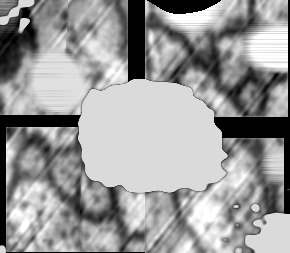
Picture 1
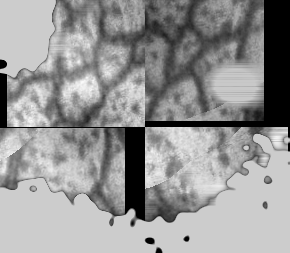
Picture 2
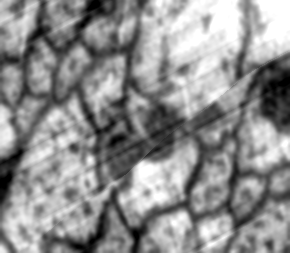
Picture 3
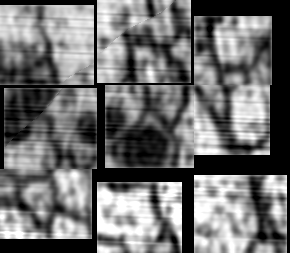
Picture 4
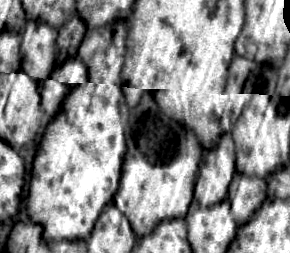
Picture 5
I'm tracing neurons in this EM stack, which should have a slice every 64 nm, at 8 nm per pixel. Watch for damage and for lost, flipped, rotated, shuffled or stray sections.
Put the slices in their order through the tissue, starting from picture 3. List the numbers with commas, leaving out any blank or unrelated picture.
3, 4, 2, 5, 1

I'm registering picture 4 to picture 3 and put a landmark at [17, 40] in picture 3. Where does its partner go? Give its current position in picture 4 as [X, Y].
[226, 54]

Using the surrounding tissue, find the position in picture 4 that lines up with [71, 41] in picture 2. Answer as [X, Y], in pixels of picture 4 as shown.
[80, 177]

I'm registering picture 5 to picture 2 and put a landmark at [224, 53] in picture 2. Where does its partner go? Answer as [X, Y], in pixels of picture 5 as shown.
[110, 45]

